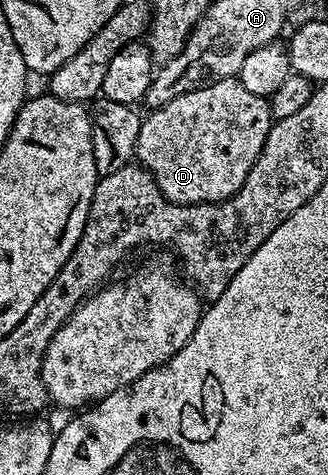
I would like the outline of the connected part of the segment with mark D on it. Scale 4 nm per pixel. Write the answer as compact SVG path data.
M238 77L234 78L216 78L202 86L198 90L190 90L181 96L177 96L173 100L169 100L169 104L152 109L151 115L146 115L141 124L141 132L137 132L137 148L135 149L135 158L138 165L147 170L153 176L153 180L158 184L159 191L163 196L173 203L181 203L183 205L195 205L197 203L207 202L223 202L227 198L231 198L236 194L243 184L245 184L245 176L249 176L249 172L253 168L253 164L257 160L257 156L261 156L261 148L265 144L265 140L269 136L273 119L271 116L271 103L268 99L261 96L253 96L253 92L249 92L249 88L245 88L245 84L239 82Z

